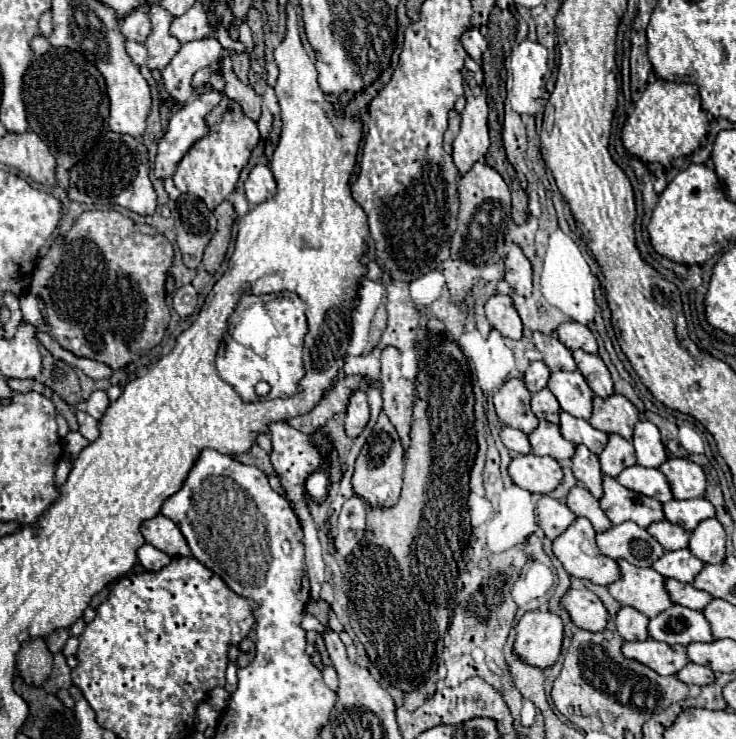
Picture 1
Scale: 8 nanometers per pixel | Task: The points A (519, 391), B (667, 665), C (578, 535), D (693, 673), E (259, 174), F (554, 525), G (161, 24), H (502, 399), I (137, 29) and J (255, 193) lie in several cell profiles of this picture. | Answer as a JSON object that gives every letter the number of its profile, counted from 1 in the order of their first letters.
{"A":1,"B":2,"C":3,"D":4,"E":5,"F":6,"G":7,"H":1,"I":8,"J":5}

